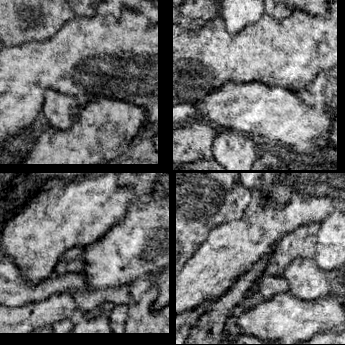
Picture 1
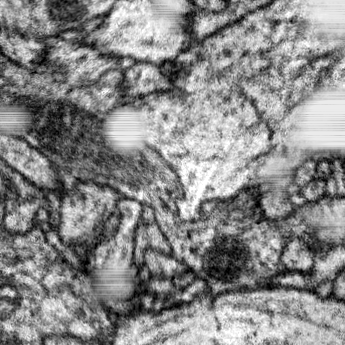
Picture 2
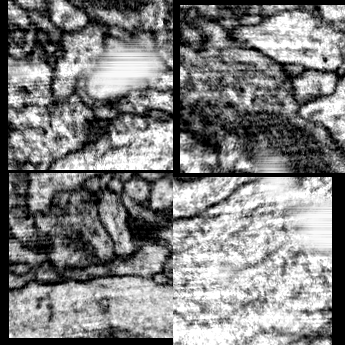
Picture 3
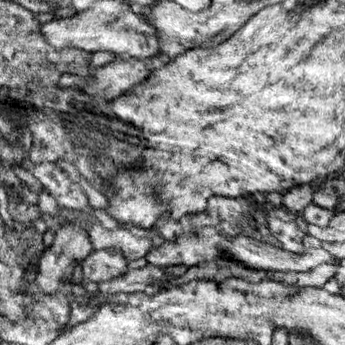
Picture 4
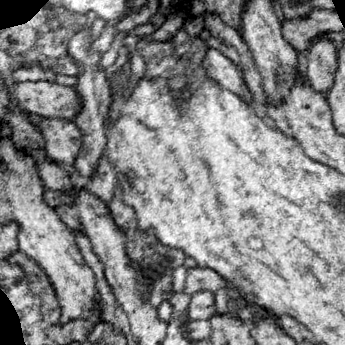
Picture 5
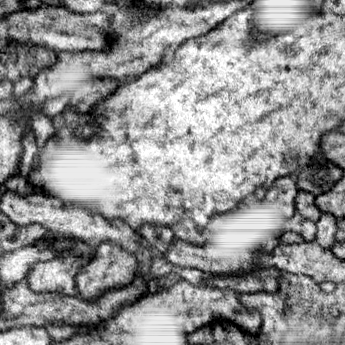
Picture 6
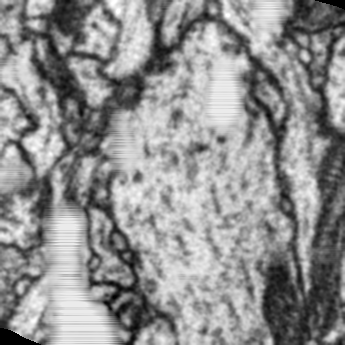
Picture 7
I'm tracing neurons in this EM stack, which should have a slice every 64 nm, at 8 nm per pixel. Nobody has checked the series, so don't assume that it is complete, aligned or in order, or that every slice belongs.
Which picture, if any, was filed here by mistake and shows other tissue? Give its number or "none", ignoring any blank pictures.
1

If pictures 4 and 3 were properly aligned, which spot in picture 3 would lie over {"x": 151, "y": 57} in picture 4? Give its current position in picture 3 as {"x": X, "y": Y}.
{"x": 336, "y": 65}

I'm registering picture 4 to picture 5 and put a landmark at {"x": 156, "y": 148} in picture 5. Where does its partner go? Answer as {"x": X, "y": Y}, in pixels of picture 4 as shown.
{"x": 150, "y": 181}

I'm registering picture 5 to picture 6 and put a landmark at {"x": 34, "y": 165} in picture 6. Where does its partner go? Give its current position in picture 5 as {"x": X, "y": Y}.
{"x": 134, "y": 38}

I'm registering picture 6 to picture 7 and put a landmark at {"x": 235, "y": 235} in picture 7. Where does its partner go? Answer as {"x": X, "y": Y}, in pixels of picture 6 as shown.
{"x": 204, "y": 91}

